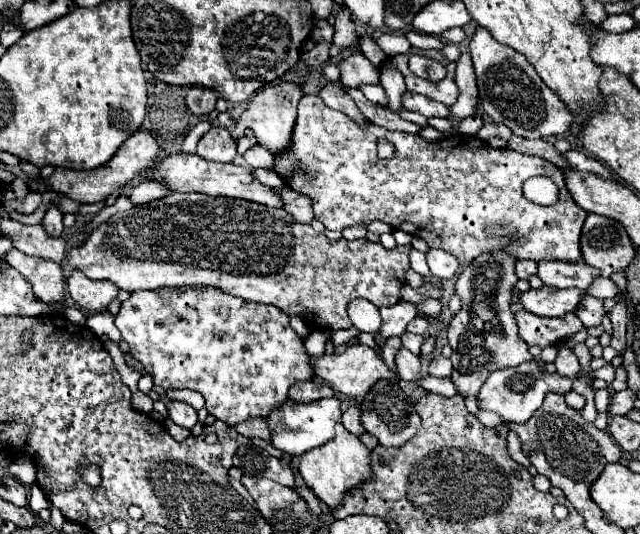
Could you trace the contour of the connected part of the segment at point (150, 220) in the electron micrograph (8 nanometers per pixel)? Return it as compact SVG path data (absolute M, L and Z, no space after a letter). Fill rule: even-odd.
M170 193L162 199L150 201L146 205L136 205L126 213L116 213L112 219L108 219L106 223L102 223L98 229L94 229L90 233L90 237L80 245L70 249L68 253L68 263L74 269L82 269L86 273L86 277L90 279L108 279L112 283L116 283L120 289L124 291L140 291L140 289L158 289L158 287L194 287L194 285L212 285L222 289L224 293L242 297L246 301L254 301L254 303L268 303L278 307L280 311L284 311L286 315L298 315L304 321L310 323L312 329L332 329L328 333L334 333L338 329L350 329L352 323L348 319L346 313L346 305L354 299L354 297L364 297L370 303L374 303L376 307L388 307L400 301L400 289L404 285L408 285L406 281L406 271L410 269L408 265L408 255L412 251L412 245L396 245L394 249L386 249L382 247L382 243L372 243L368 239L338 239L338 241L330 241L324 233L316 233L312 229L312 225L304 225L294 221L294 217L290 217L290 213L286 213L284 209L266 209L266 205L254 205L252 201L238 201L232 197L206 197L206 193Z

